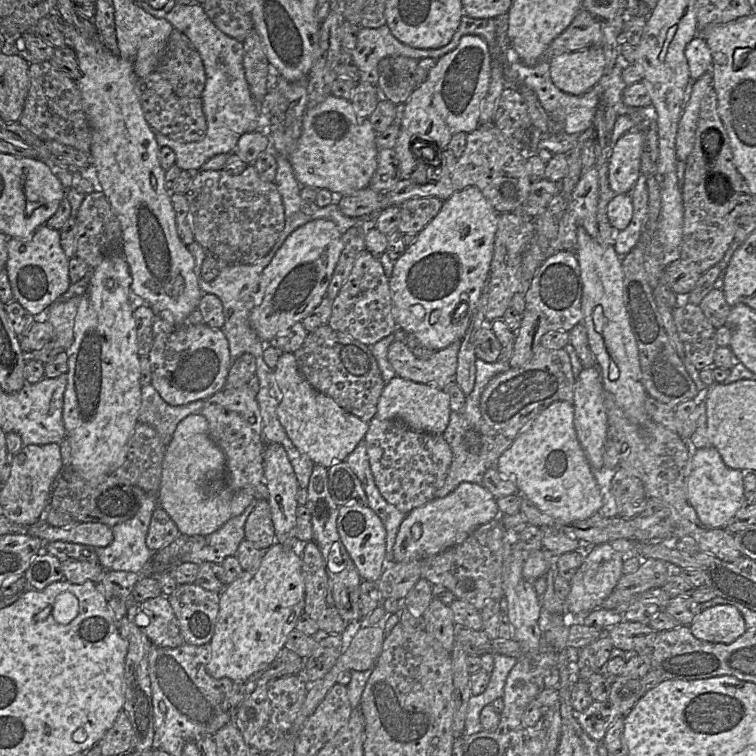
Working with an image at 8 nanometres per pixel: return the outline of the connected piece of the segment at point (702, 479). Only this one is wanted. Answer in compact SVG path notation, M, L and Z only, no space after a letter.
M713 446L695 449L691 454L687 497L701 523L709 528L725 528L745 503L744 473L728 467Z

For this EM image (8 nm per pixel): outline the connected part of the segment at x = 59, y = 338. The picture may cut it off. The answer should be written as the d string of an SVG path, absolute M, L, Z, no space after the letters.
M81 296L73 297L65 302L54 302L48 307L48 321L54 328L53 340L67 350L74 341L74 320L77 314Z

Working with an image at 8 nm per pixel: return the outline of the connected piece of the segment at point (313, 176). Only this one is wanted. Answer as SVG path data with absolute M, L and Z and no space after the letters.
M328 95L321 103L306 110L302 121L302 132L295 149L289 156L295 177L301 186L315 189L325 188L332 193L332 202L338 203L341 196L351 195L366 188L376 171L379 148L376 131L369 118L362 117L350 100Z

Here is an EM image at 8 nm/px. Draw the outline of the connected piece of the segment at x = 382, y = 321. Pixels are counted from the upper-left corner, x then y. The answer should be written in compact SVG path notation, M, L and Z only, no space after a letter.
M367 249L360 252L347 280L333 300L328 325L367 346L374 345L399 329L392 315L389 278L385 275L378 256Z

